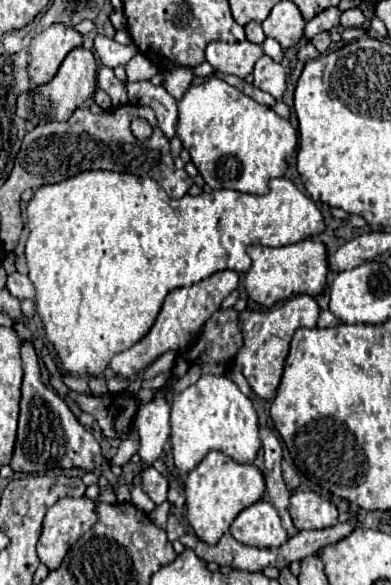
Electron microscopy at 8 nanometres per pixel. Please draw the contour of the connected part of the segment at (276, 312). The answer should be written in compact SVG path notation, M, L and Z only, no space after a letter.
M309 294L293 296L265 312L261 312L261 310L259 312L251 312L251 310L241 312L239 328L243 332L245 342L243 342L243 348L235 356L235 368L239 368L243 372L243 376L247 378L249 386L253 388L253 392L257 396L261 396L265 400L275 398L293 332L297 328L315 328L317 318L319 318L319 306L317 306L317 300Z

